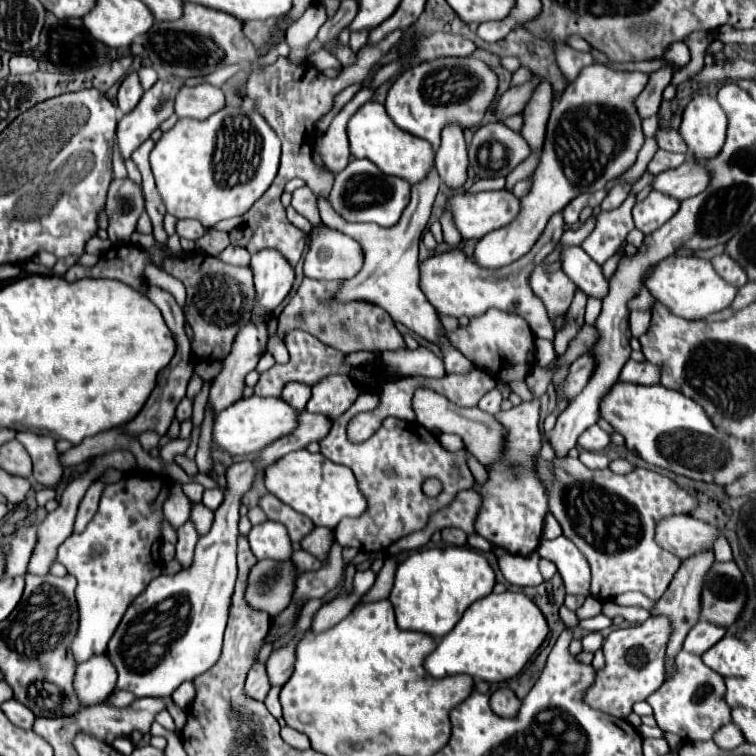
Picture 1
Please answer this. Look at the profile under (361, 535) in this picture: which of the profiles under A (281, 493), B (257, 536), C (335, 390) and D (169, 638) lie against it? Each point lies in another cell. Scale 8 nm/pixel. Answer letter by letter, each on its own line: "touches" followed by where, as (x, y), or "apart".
A: touches (356, 484)
B: apart
C: touches (350, 405)
D: touches (328, 433)

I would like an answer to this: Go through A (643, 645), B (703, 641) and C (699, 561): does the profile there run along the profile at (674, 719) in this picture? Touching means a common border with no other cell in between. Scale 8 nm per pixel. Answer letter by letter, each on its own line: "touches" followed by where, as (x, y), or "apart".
A: touches (655, 690)
B: touches (691, 652)
C: touches (674, 666)

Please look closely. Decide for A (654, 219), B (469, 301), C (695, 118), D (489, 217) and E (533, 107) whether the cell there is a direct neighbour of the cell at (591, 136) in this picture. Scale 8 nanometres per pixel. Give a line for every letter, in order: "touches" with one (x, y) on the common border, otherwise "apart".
A: apart
B: touches (521, 256)
C: apart
D: touches (505, 224)
E: touches (546, 126)

